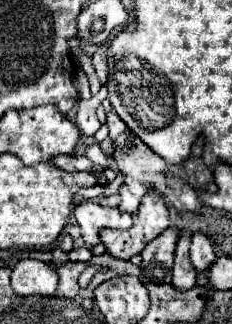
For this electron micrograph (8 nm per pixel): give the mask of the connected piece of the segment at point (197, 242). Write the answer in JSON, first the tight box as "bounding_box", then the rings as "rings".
{"bounding_box":[190,232,216,272],"rings":[[[200,232],[192,236],[190,258],[192,258],[192,266],[196,268],[196,272],[206,272],[212,266],[212,262],[216,262],[216,254],[212,250],[210,240]]]}

